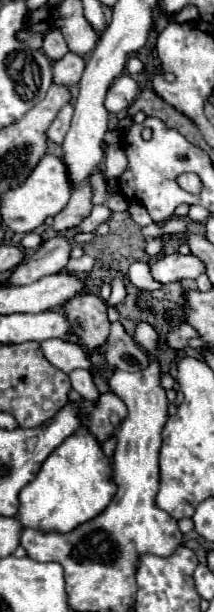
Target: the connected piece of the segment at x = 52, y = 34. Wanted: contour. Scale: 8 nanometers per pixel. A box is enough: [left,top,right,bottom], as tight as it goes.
[42,29,68,61]

